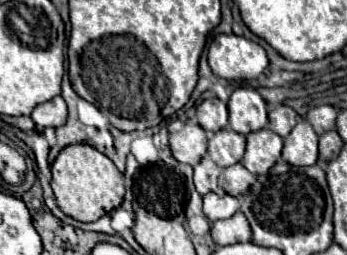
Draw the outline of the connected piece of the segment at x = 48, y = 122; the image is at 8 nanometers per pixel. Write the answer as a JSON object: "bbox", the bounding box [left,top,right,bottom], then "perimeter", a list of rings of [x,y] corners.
{"bbox":[31,95,67,131],"perimeter":[[[59,95],[43,105],[37,105],[31,113],[31,119],[35,121],[39,131],[43,131],[47,127],[61,127],[67,121],[67,105],[65,105],[63,97]]]}

